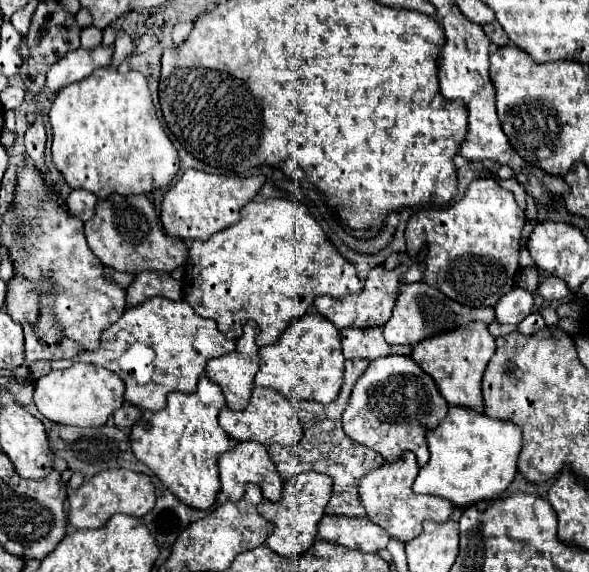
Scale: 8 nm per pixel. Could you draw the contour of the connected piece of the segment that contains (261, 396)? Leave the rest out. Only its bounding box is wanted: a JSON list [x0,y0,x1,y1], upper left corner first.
[219,386,303,446]

